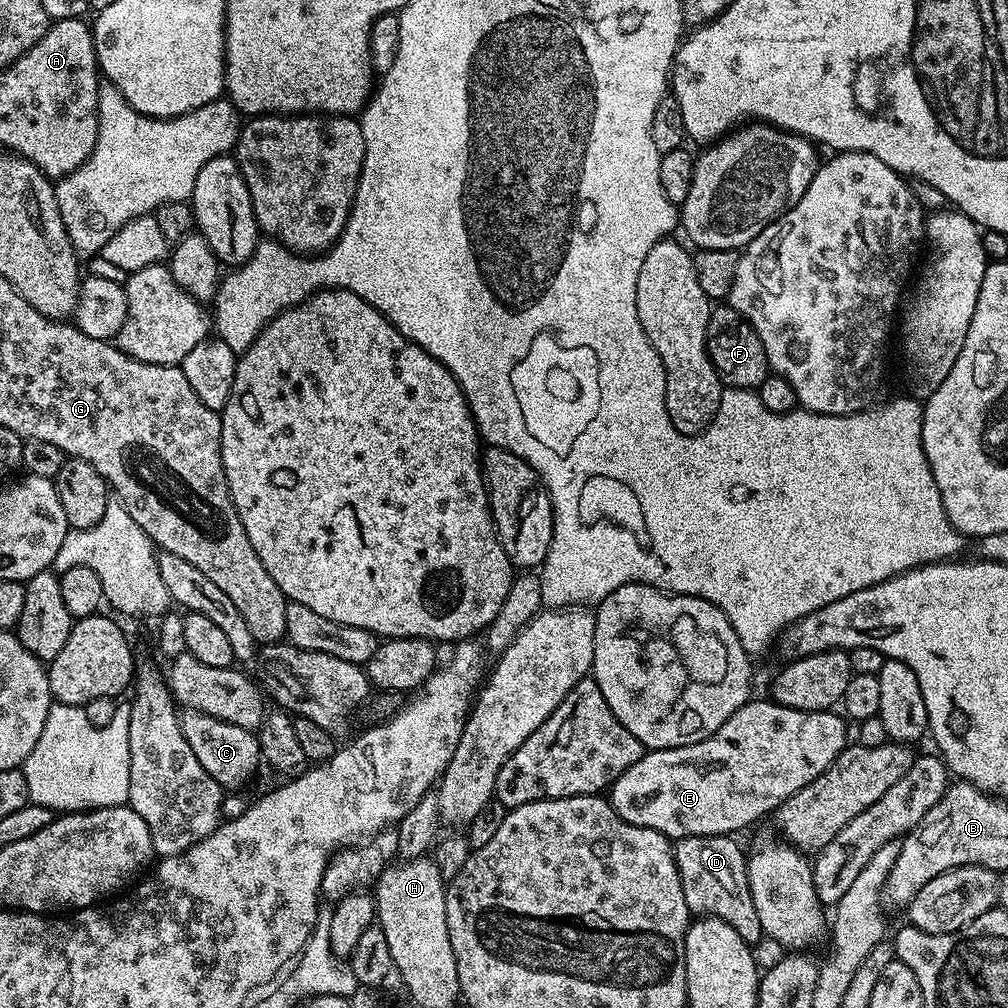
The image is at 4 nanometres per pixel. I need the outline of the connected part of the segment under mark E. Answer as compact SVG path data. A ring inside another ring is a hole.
M749 699L747 704L743 704L732 717L725 722L722 727L710 734L710 738L706 738L702 742L694 742L690 746L678 746L677 748L657 748L655 750L645 751L644 757L638 762L634 762L634 766L630 766L630 770L626 770L622 775L614 781L610 789L610 799L612 809L621 816L626 822L630 822L634 826L646 826L650 830L658 830L669 838L679 838L682 836L727 836L729 834L737 834L743 828L751 826L755 820L760 820L764 815L775 813L782 802L786 802L786 798L790 798L794 794L798 794L798 790L802 790L802 786L810 786L810 782L814 782L814 778L818 778L828 767L838 758L840 751L848 747L850 743L850 728L846 723L843 715L837 714L835 711L826 712L803 712L802 710L794 710L787 708L781 704L773 702L771 699L756 700Z

